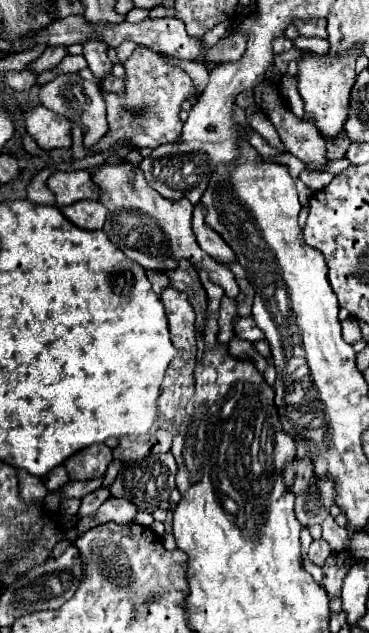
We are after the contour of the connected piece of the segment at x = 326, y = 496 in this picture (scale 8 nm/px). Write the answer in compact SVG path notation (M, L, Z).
M308 458L296 460L286 470L288 486L296 496L296 516L302 526L320 524L328 514L336 498L334 480L314 474L314 464Z

